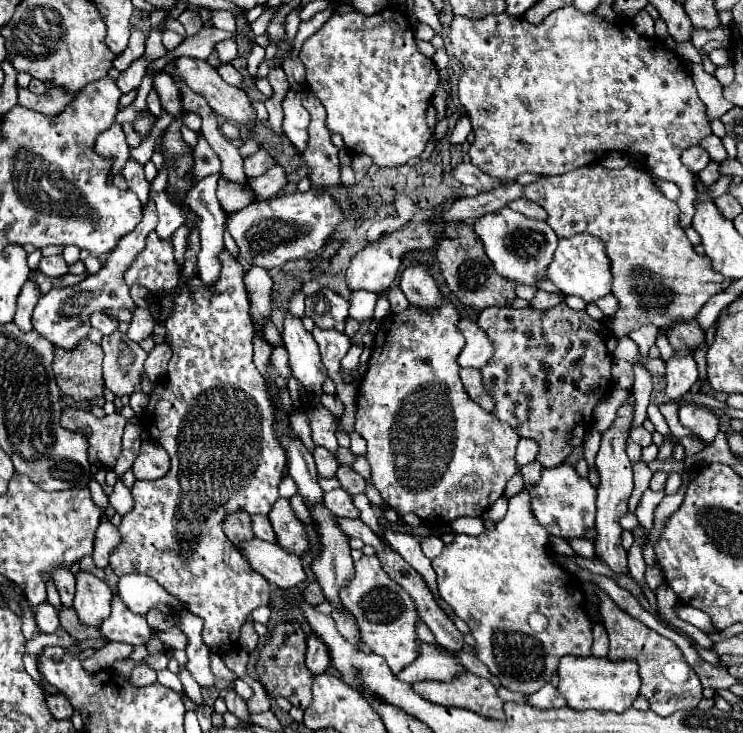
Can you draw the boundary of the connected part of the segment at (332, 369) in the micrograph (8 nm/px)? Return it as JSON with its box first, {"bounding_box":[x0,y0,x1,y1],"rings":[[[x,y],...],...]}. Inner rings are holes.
{"bounding_box":[311,327,349,383],"rings":[[[313,327],[311,333],[313,333],[313,339],[319,345],[321,363],[325,365],[331,379],[335,383],[339,383],[341,381],[341,377],[339,377],[339,361],[349,349],[349,337],[335,331],[335,329],[319,329],[319,327]]]}

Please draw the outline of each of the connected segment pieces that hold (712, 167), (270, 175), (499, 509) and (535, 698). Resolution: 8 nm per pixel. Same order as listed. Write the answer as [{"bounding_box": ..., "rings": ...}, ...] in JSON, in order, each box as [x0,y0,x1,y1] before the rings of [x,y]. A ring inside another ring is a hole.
[{"bounding_box":[699,161,721,185],"rings":[[[711,161],[701,173],[699,173],[699,179],[705,183],[705,185],[713,185],[717,179],[719,179],[719,167],[721,167],[721,163],[719,161]]]},{"bounding_box":[249,167,287,199],"rings":[[[271,167],[269,171],[265,171],[259,177],[249,177],[249,187],[255,191],[255,195],[259,199],[269,199],[273,195],[277,195],[287,183],[287,175],[283,167]]]},{"bounding_box":[485,497,507,521],"rings":[[[501,497],[501,499],[497,499],[489,507],[489,511],[485,513],[485,517],[489,517],[491,521],[501,521],[505,517],[505,513],[507,513],[507,497]]]},{"bounding_box":[529,683,565,709],"rings":[[[547,683],[537,693],[529,695],[529,705],[539,707],[539,709],[555,709],[555,707],[565,707],[565,699],[561,697],[557,687]]]}]

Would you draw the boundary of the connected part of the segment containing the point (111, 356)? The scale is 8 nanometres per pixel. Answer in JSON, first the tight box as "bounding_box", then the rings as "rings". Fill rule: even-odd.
{"bounding_box":[101,331,147,397],"rings":[[[121,331],[103,337],[101,347],[105,351],[103,377],[107,389],[119,397],[131,395],[141,385],[147,353],[139,347],[139,343],[129,341]]]}

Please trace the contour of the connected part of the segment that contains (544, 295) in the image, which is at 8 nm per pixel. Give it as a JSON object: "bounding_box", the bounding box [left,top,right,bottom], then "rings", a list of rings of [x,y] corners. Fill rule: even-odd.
{"bounding_box":[529,289,565,311],"rings":[[[539,289],[539,291],[535,293],[535,297],[529,301],[529,307],[539,309],[539,311],[545,311],[545,309],[551,309],[551,307],[555,307],[557,303],[561,303],[563,297],[565,297],[565,295],[555,295],[555,293],[547,293],[547,291],[541,291],[541,289]]]}

